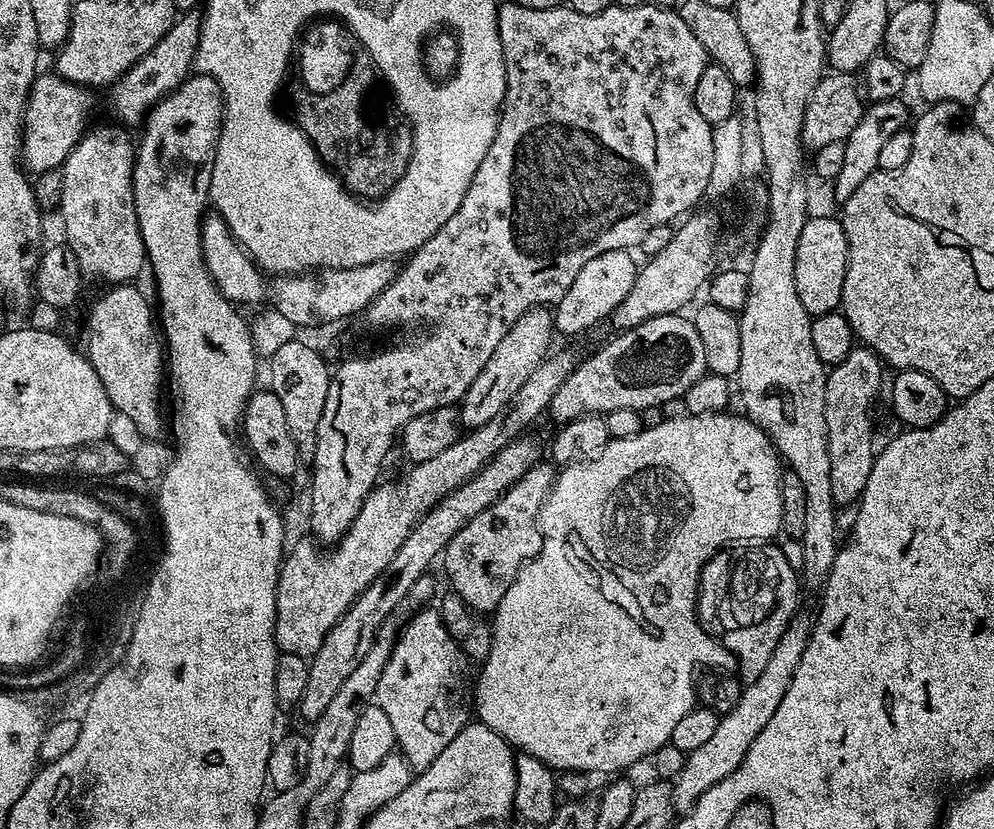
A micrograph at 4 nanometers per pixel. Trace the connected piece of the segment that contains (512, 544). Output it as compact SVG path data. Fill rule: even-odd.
M538 463L526 474L522 474L522 478L518 478L518 482L514 482L514 486L510 486L510 490L506 490L495 502L486 506L486 510L482 510L482 514L478 514L470 522L466 522L466 526L462 526L462 530L458 530L458 534L454 534L454 538L442 553L444 568L448 571L449 582L452 583L451 591L460 596L462 602L466 602L466 606L477 614L495 613L498 602L502 602L502 594L506 594L506 590L510 590L520 567L540 553L542 543L538 523L540 511L557 474L557 469L551 463L548 463L549 465L547 463Z

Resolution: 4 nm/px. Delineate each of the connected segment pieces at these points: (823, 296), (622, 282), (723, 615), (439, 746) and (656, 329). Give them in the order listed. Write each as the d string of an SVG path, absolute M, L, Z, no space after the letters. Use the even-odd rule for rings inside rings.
M809 215L802 234L798 234L798 254L794 254L794 286L798 286L798 298L802 298L809 316L815 318L839 309L847 265L848 239L839 219L835 215Z
M619 248L606 250L606 254L598 254L598 258L590 258L582 270L578 270L578 278L570 282L566 294L554 305L554 328L564 336L580 336L591 330L595 324L609 319L614 309L630 294L630 286L634 286L634 278L638 271L637 261L632 261L631 251Z
M760 542L749 548L752 549L737 562L736 569L732 572L732 585L728 588L732 600L726 601L720 612L720 628L724 631L722 643L736 657L738 675L744 682L758 678L758 674L762 674L762 669L766 667L766 662L770 662L770 654L774 654L778 638L782 638L786 626L798 611L796 603L800 600L800 592L802 593L798 572L791 568L780 546L772 542Z
M424 606L413 612L416 613L412 621L405 628L403 625L397 635L394 650L382 670L382 676L378 678L374 702L385 712L386 718L390 718L390 726L394 726L399 755L413 770L422 773L428 769L430 762L434 762L434 758L438 758L438 754L442 754L442 750L446 750L446 746L450 746L458 730L470 723L470 701L474 692L470 687L470 676L468 680L470 661L446 630L439 611L435 607Z
M672 313L670 315L658 315L652 319L648 319L644 323L640 323L638 326L634 328L625 329L620 333L616 334L616 338L614 340L608 341L598 352L594 353L592 356L588 357L585 361L584 359L577 365L575 371L572 372L570 378L566 380L558 388L558 392L554 394L554 398L551 399L551 406L548 409L548 416L556 421L557 425L564 425L567 422L570 422L578 417L586 416L586 415L599 415L599 414L607 414L616 409L634 409L639 412L646 411L646 408L654 408L661 407L667 401L672 401L676 399L681 399L686 390L694 386L695 382L702 377L707 375L706 368L706 354L703 349L702 338L698 335L698 330L696 328L696 323L693 319L688 319L683 317L682 314Z

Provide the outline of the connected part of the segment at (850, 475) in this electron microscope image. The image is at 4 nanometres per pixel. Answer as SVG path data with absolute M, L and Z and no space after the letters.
M863 346L853 347L844 361L829 371L826 382L826 434L830 450L830 486L837 506L855 505L866 490L866 478L870 478L870 470L874 466L877 453L877 449L872 448L872 407L880 396L880 387L883 384L885 387L884 372L886 373L886 368L880 357L871 348Z

